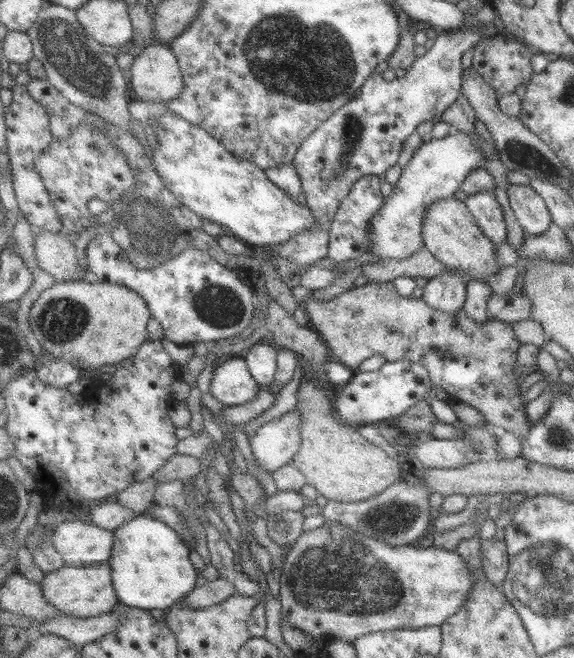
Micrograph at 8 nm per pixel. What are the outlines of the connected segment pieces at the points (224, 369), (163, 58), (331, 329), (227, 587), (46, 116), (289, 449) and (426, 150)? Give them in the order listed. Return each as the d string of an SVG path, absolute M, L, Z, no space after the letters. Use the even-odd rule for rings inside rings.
M242 355L218 362L213 370L209 393L223 406L241 406L255 400L262 388Z
M159 42L146 44L134 59L128 75L136 96L151 103L173 100L186 87L174 49Z
M368 282L341 292L332 300L305 299L304 305L311 322L321 327L322 338L327 342L333 358L350 370L356 371L360 362L373 355L381 355L387 362L410 360L422 364L430 376L433 387L441 387L452 397L476 409L486 423L500 426L511 432L517 439L525 438L530 425L525 416L524 406L519 399L519 384L513 374L516 351L520 346L509 323L497 320L475 323L463 310L441 312L427 307L421 299L399 296L393 284Z
M219 577L213 581L199 584L189 595L179 599L174 606L178 606L178 604L188 604L190 608L215 606L236 595L236 586Z
M28 85L13 86L14 99L10 107L6 107L6 125L8 126L8 151L10 154L13 188L18 198L18 205L29 224L34 228L44 228L51 232L64 231L64 224L55 201L51 198L42 173L37 168L41 158L54 141L51 130L50 113L30 95Z
M299 408L259 427L250 437L254 458L266 472L274 473L292 462L301 448L303 415Z
M451 127L447 136L431 139L412 154L411 159L400 170L392 192L386 197L377 214L373 214L370 225L370 252L379 259L403 260L424 247L421 236L423 215L426 208L436 200L451 197L461 181L472 168L482 167L485 155L497 155L496 148L486 143L475 132L466 134Z

